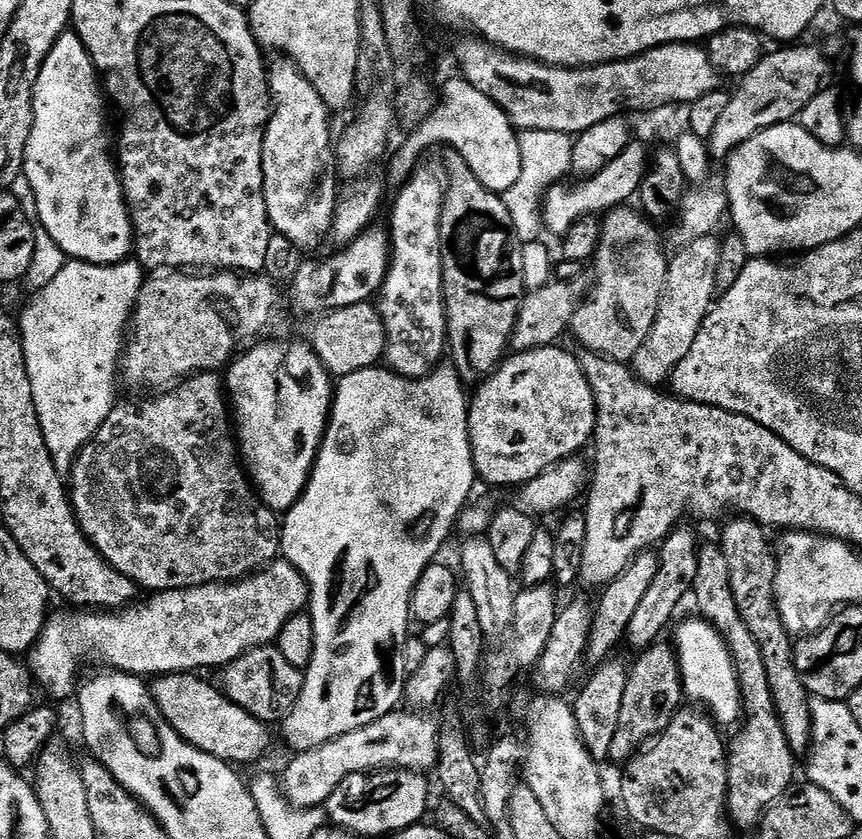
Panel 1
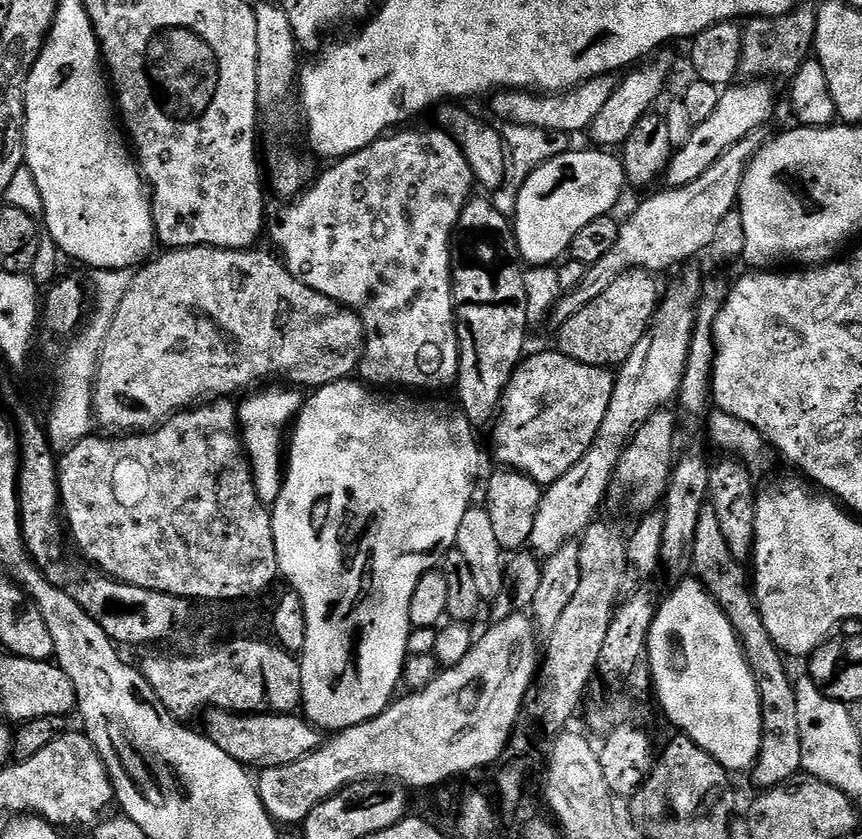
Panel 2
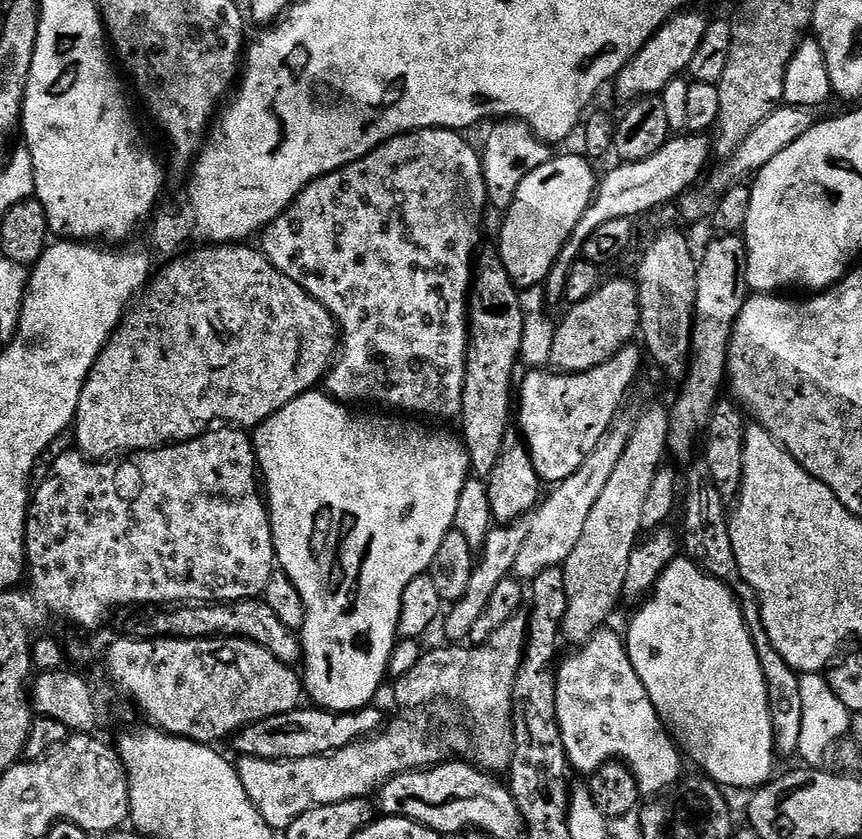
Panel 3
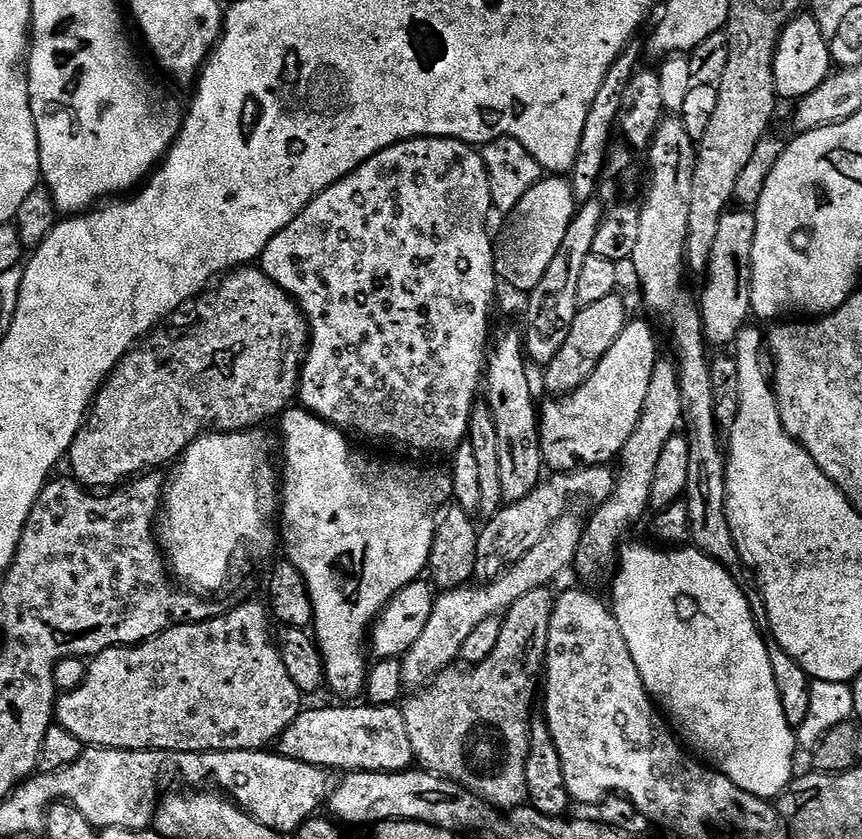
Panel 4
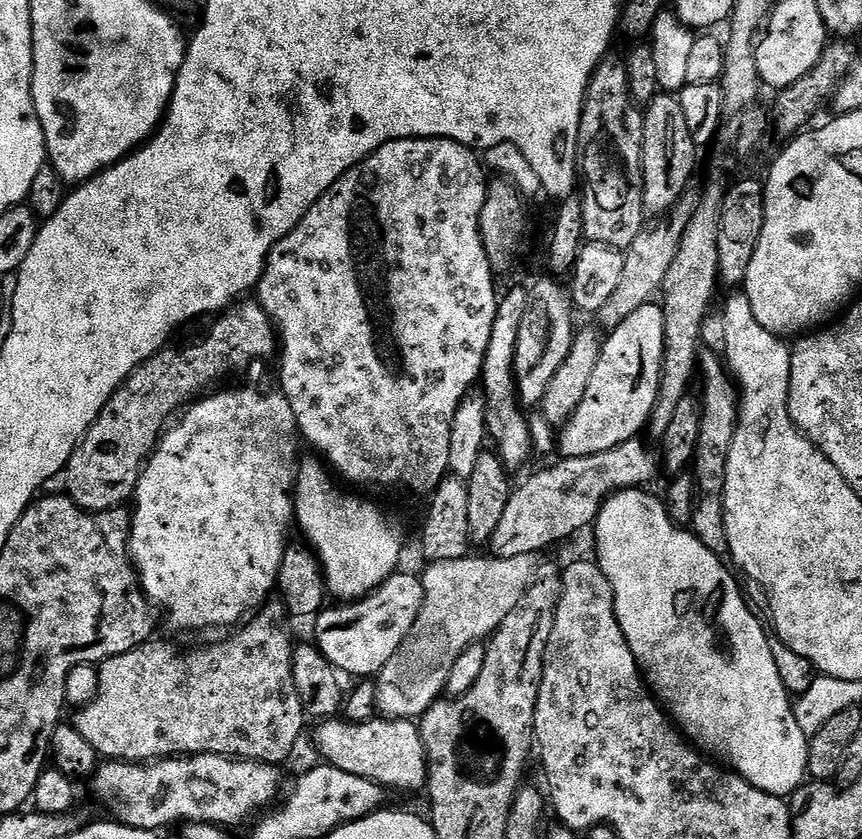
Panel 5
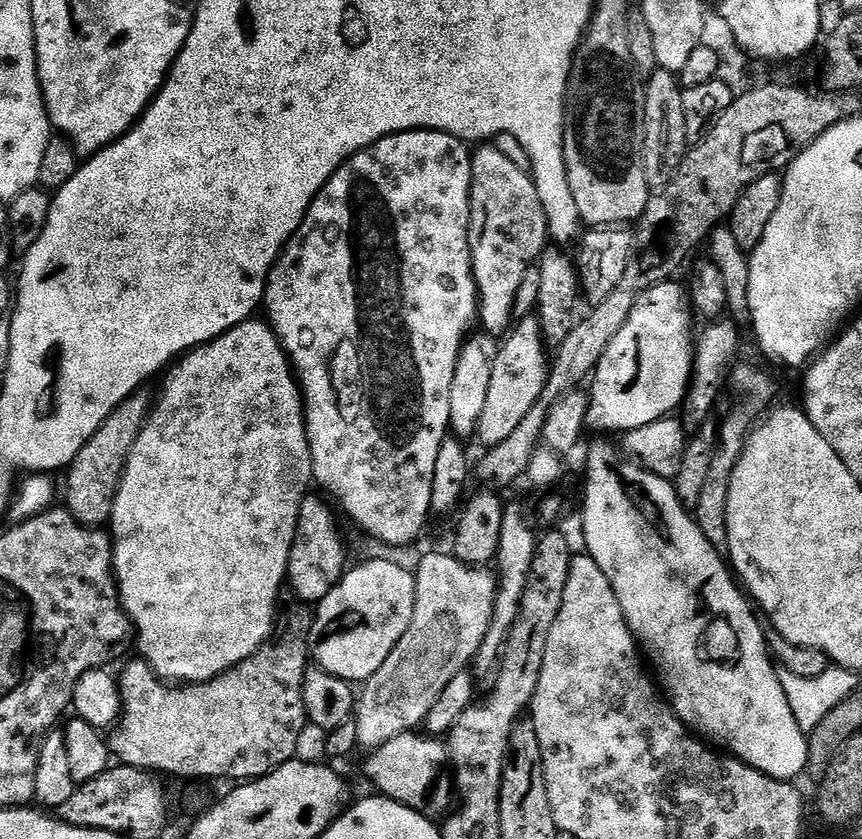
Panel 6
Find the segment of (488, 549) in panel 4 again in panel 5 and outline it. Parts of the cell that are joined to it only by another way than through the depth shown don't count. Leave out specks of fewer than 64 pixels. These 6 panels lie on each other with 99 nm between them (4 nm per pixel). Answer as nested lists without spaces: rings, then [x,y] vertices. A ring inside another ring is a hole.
[[[637,438],[622,442],[622,446],[614,446],[614,450],[606,450],[602,454],[590,454],[586,458],[560,458],[557,464],[536,472],[525,484],[517,483],[512,490],[512,496],[506,502],[506,510],[502,519],[494,529],[494,538],[490,542],[491,555],[495,558],[514,558],[524,552],[540,554],[543,548],[556,544],[559,540],[568,540],[575,532],[583,528],[591,529],[596,522],[596,515],[604,501],[616,492],[626,488],[648,486],[648,483],[662,468],[661,461],[643,444],[643,439]]]

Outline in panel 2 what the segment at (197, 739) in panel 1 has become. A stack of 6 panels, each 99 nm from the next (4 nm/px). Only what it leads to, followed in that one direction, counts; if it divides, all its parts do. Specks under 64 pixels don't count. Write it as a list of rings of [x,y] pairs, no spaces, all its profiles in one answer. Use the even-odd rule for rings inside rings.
[[[212,710],[203,717],[203,720],[206,735],[209,740],[214,742],[214,746],[218,746],[218,750],[226,750],[226,754],[230,754],[230,758],[234,758],[245,766],[260,764],[261,769],[290,766],[290,762],[298,762],[302,758],[306,758],[306,754],[319,748],[322,743],[321,729],[309,724],[300,714],[241,714]]]

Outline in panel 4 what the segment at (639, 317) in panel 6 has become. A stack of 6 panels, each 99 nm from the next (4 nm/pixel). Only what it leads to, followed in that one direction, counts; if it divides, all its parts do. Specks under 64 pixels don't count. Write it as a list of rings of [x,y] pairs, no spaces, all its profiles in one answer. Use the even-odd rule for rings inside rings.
[[[633,319],[624,332],[606,350],[602,362],[578,386],[578,390],[557,395],[543,401],[539,409],[540,449],[544,463],[553,473],[574,472],[585,466],[604,466],[615,461],[626,446],[638,418],[642,414],[642,402],[646,402],[646,389],[650,386],[650,374],[658,359],[656,336],[644,320]]]

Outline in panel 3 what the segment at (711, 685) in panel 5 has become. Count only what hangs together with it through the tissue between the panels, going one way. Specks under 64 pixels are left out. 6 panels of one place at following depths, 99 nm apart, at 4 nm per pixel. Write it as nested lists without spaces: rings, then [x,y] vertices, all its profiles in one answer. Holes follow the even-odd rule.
[[[678,558],[666,566],[663,575],[653,589],[651,596],[635,609],[632,616],[632,625],[626,631],[626,643],[628,646],[628,657],[638,674],[642,678],[642,686],[646,686],[646,694],[650,694],[650,702],[658,710],[661,720],[664,721],[669,732],[672,733],[677,745],[686,753],[687,759],[697,764],[697,769],[702,770],[703,775],[725,790],[731,788],[748,788],[755,790],[763,788],[765,784],[773,779],[772,767],[778,761],[776,751],[776,739],[772,729],[772,715],[768,705],[768,691],[766,690],[766,678],[762,674],[762,666],[758,662],[758,650],[752,641],[752,635],[744,615],[740,609],[740,603],[736,601],[736,595],[728,585],[723,584],[718,578],[714,578],[709,572],[703,572],[694,561],[687,558]]]

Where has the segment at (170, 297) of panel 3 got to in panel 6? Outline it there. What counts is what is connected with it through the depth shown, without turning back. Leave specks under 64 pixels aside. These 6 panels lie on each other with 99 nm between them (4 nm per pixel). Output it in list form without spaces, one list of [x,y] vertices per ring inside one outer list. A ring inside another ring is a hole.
[[[144,394],[131,396],[82,446],[72,463],[66,469],[68,475],[68,504],[67,511],[79,524],[88,528],[99,529],[112,519],[116,491],[120,488],[120,480],[124,477],[124,464],[128,460],[128,451],[134,446],[138,434],[144,428],[144,422],[150,411],[150,400]]]

